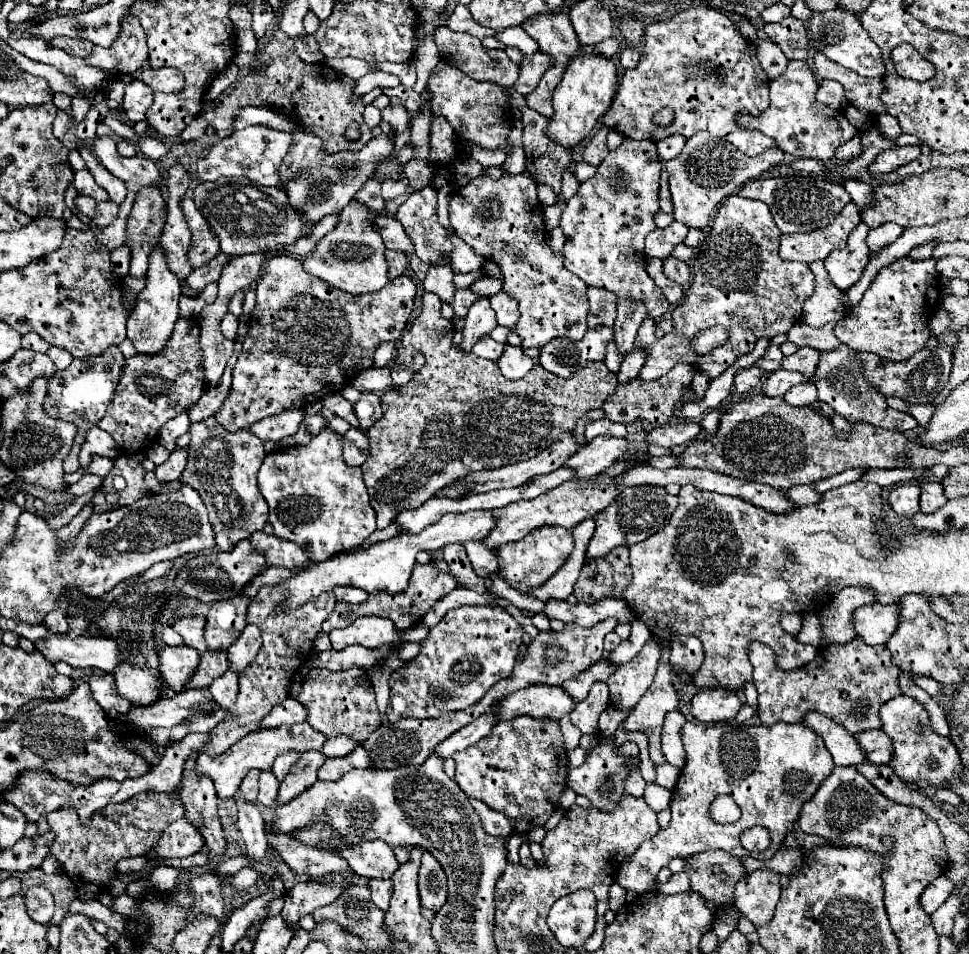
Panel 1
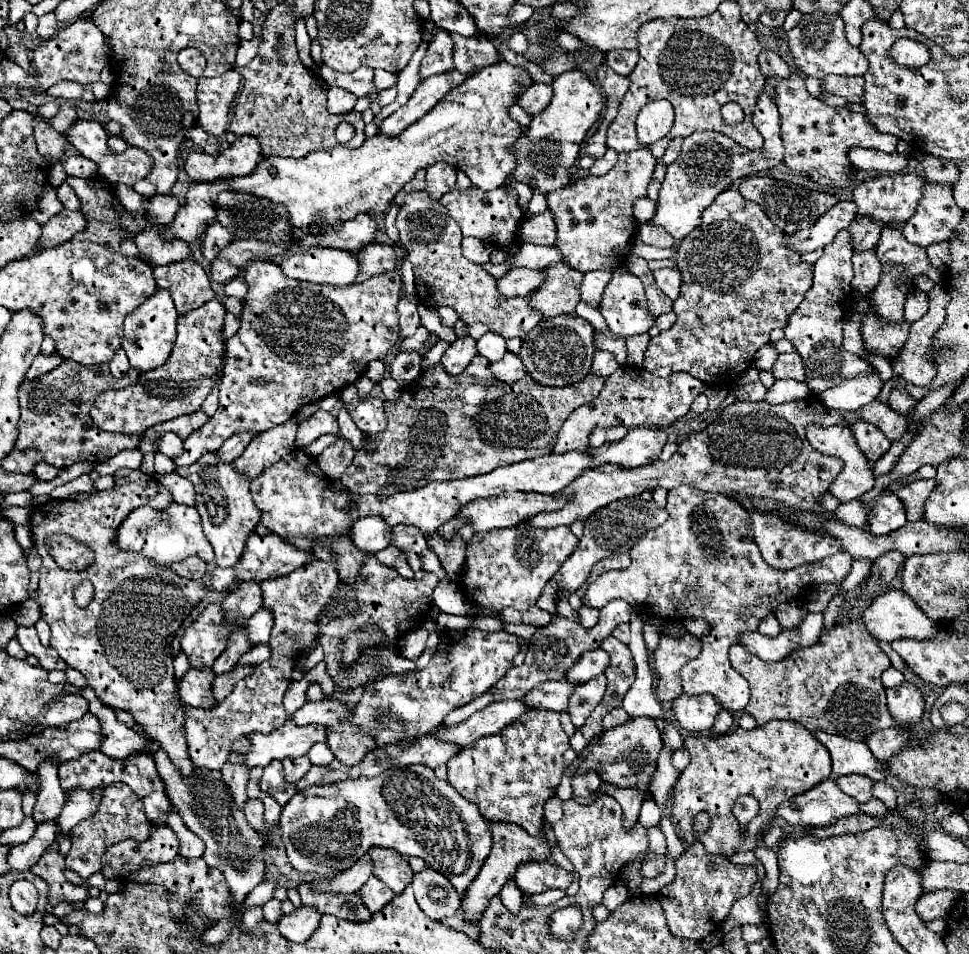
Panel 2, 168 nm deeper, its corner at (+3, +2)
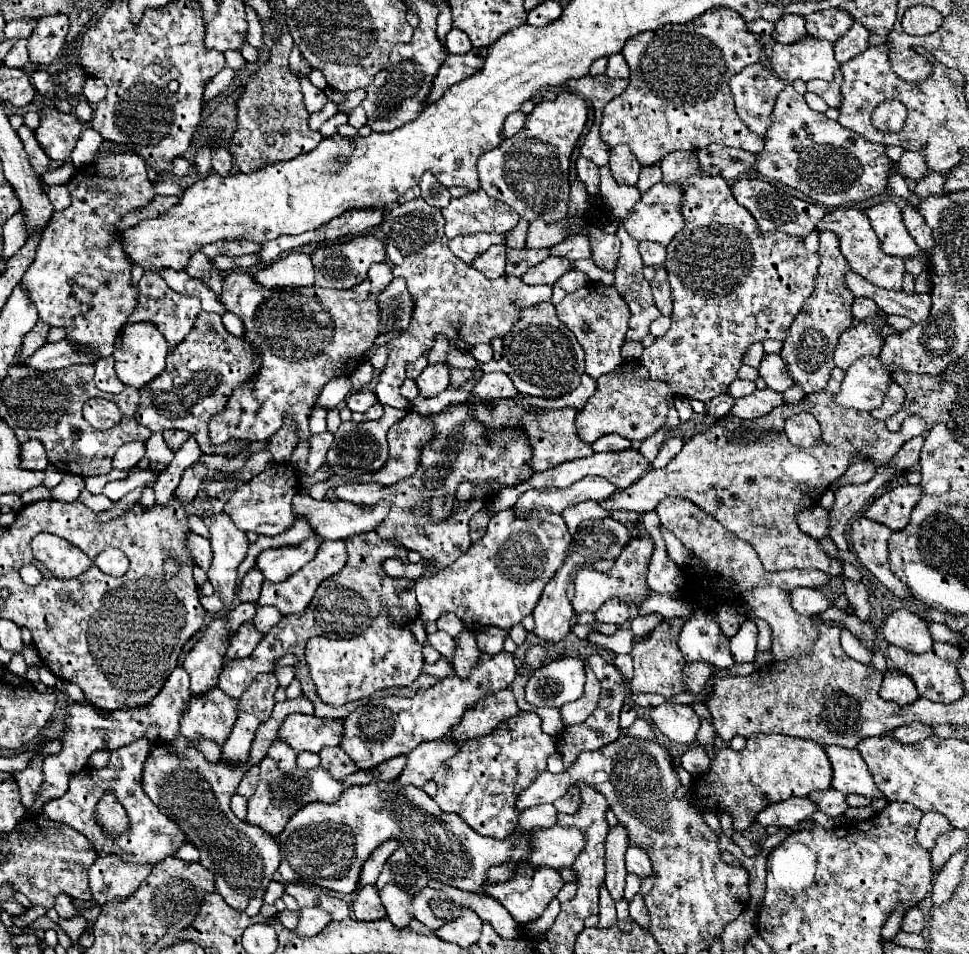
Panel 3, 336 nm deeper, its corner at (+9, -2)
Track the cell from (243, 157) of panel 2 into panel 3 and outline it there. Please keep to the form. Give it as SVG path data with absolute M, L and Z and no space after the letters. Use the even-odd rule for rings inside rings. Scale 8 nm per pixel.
M178 157L174 159L172 163L172 169L170 169L170 175L176 175L176 177L184 177L190 173L190 163L184 159L184 157Z

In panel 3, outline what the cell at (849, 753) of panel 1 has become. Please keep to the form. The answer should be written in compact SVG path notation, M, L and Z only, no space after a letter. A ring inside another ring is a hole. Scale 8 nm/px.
M826 747L826 753L834 767L834 789L842 793L856 793L868 799L884 799L882 791L874 785L862 755L856 749Z

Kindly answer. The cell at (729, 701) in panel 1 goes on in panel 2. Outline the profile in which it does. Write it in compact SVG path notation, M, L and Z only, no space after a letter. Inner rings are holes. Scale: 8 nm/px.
M680 695L674 703L674 719L688 731L706 731L720 713L720 703L712 695Z

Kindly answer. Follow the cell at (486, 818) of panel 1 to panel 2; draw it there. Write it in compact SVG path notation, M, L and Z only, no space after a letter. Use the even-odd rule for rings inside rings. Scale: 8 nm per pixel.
M488 823L490 833L492 833L492 851L486 857L480 873L476 875L476 879L472 881L472 885L466 891L466 897L462 901L462 917L466 921L480 921L484 907L488 905L488 901L500 893L500 889L504 887L504 883L514 875L516 867L524 861L536 859L536 861L546 861L550 857L550 847L546 845L542 833L538 837L528 835L522 827L516 827L512 823Z

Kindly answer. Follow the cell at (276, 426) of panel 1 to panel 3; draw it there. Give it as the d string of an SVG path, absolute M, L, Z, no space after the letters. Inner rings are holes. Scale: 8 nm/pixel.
M196 463L194 467L190 467L190 469L184 471L182 481L180 481L180 485L176 487L176 491L174 491L174 497L180 501L180 505L192 503L192 501L196 499L204 475L206 475L206 467L200 465L200 463Z

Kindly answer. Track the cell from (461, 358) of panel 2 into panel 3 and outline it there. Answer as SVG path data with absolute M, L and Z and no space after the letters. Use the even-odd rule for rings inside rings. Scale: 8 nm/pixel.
M428 365L422 371L422 375L416 379L420 397L434 397L444 389L448 389L448 381L450 381L448 373L450 373L448 365L434 365L434 367Z

